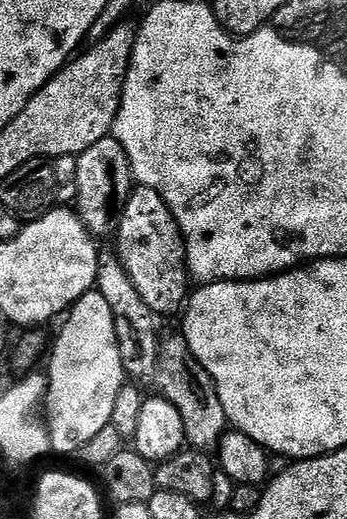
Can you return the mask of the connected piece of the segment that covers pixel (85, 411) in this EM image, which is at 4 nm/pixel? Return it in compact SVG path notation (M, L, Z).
M98 291L84 293L69 309L65 320L66 325L50 356L44 423L50 434L51 449L70 456L73 452L74 455L81 453L83 446L110 424L112 406L116 406L116 394L122 389L124 373L112 310Z

